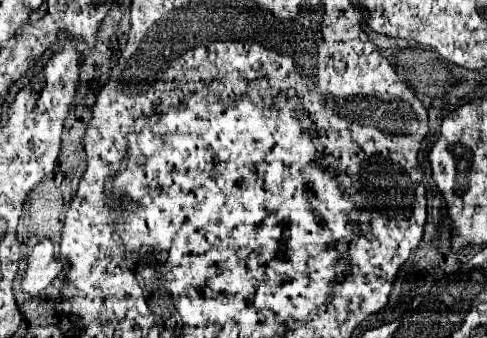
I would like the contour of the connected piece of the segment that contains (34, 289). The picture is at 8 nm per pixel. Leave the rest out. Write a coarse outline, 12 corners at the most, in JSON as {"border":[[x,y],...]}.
{"border":[[49,239],[27,259],[21,289],[39,295],[63,269]]}

